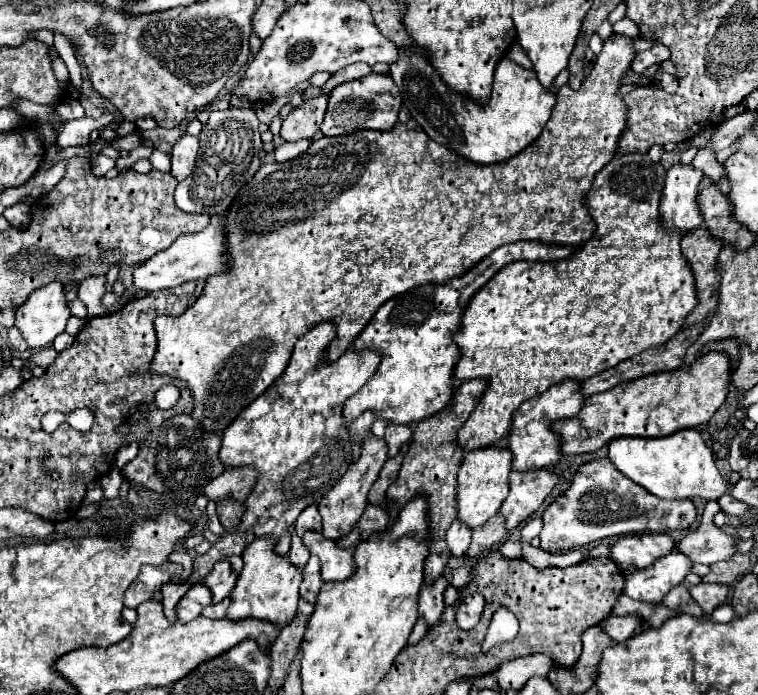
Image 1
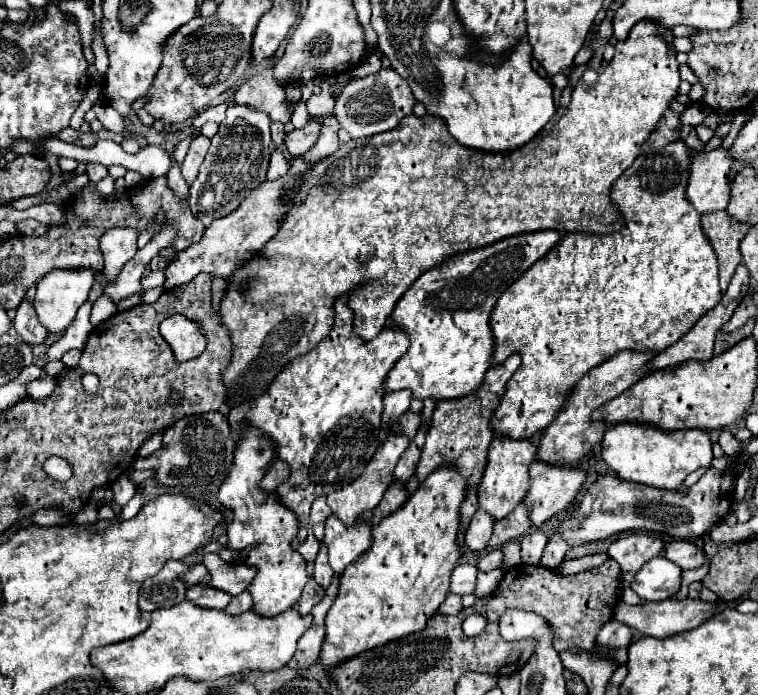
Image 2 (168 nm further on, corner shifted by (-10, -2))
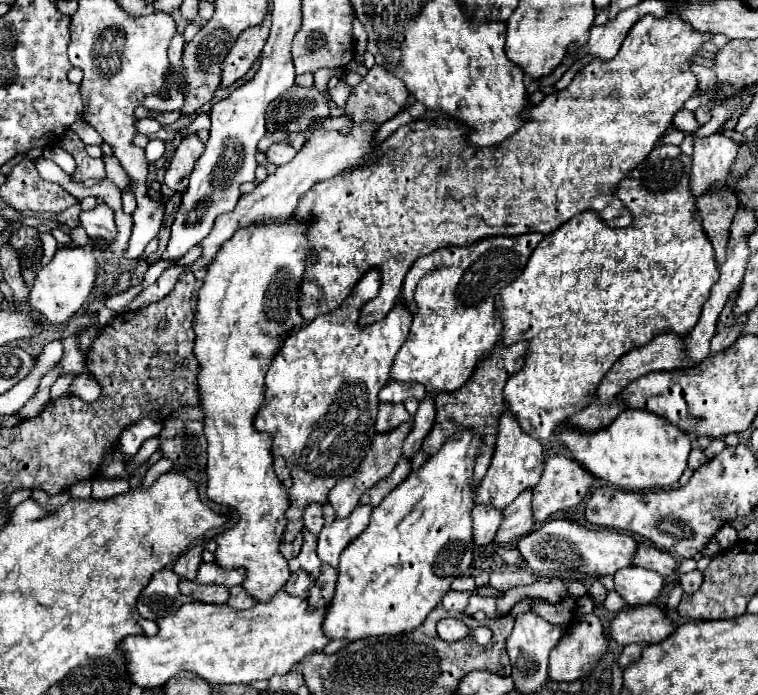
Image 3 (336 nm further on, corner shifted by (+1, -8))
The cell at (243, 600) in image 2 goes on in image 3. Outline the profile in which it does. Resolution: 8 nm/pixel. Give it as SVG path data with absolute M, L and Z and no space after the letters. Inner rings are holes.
M236 586L230 590L230 600L228 600L228 606L232 604L232 608L250 608L256 604L256 600L248 594L244 594L242 586Z

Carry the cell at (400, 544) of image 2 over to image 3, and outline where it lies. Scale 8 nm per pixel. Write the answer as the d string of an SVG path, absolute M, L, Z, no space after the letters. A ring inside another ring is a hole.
M456 432L456 436L448 438L446 444L440 448L440 452L436 456L430 456L418 470L412 470L408 474L408 478L404 482L400 482L374 510L370 516L370 524L368 528L356 538L352 540L352 546L344 548L342 556L340 556L340 566L338 566L338 582L336 582L336 592L334 598L326 610L326 618L324 618L324 634L330 640L362 640L362 638L370 638L370 636L382 636L382 634L398 634L398 632L410 632L414 628L418 628L424 618L436 608L436 604L442 600L442 596L450 590L450 584L454 578L464 576L466 570L472 564L474 558L474 540L472 540L472 508L476 506L474 502L474 492L472 492L472 472L474 472L474 464L476 464L476 456L480 454L480 444L484 440L480 440L480 436L476 436L476 432Z

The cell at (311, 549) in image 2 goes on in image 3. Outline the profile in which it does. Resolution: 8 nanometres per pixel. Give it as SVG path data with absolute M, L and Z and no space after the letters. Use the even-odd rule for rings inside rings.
M296 536L292 542L282 542L282 544L280 544L280 554L282 554L286 560L290 560L290 558L296 558L296 556L298 556L300 548L302 548L302 536Z

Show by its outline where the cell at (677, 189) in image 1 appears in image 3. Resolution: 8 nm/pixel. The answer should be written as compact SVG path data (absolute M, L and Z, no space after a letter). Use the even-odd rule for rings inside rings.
M720 132L696 138L692 156L692 194L702 196L712 184L724 184L736 152L738 144Z

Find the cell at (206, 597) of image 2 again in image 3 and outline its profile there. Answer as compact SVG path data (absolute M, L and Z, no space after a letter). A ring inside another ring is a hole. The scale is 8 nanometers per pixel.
M180 580L180 592L192 596L194 600L200 602L210 602L210 604L226 604L230 590L226 590L224 586L216 586L216 584L196 584L192 580Z

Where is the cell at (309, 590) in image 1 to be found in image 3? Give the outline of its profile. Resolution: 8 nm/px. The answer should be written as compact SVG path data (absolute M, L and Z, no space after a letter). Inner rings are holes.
M306 528L302 530L302 536L304 536L304 544L302 544L302 550L298 554L300 568L306 570L308 574L312 574L314 578L318 578L320 576L320 566L322 566L318 554L316 554L316 540L318 538L314 534L310 534Z

